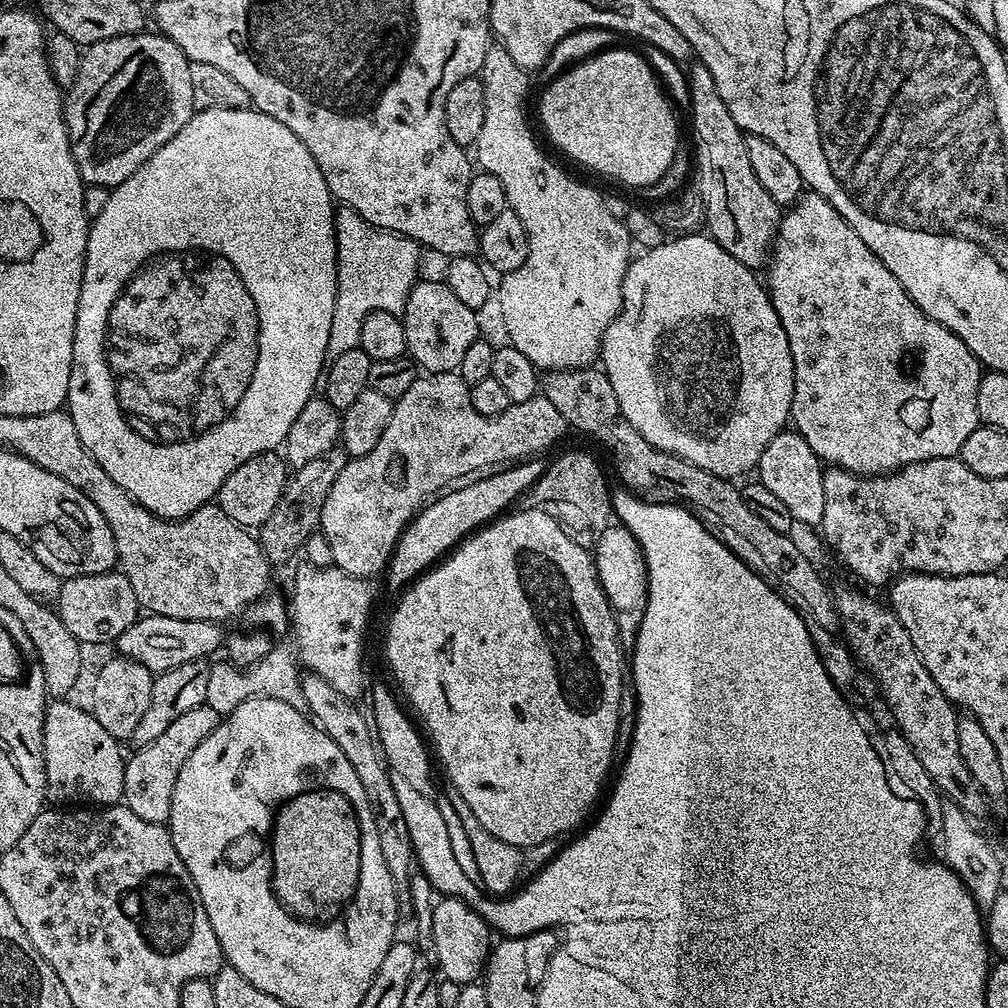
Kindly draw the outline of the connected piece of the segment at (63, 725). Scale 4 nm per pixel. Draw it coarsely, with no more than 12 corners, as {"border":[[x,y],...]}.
{"border":[[68,702],[44,709],[51,799],[120,802],[125,753]]}

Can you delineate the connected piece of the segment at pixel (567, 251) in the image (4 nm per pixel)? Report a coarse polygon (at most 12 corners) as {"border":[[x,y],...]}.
{"border":[[490,46],[474,160],[528,253],[498,280],[507,343],[589,367],[624,299],[625,221],[544,157],[529,73]]}

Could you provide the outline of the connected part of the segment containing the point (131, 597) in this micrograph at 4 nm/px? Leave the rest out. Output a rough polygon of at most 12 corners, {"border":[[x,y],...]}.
{"border":[[119,570],[67,577],[54,610],[84,646],[142,612]]}

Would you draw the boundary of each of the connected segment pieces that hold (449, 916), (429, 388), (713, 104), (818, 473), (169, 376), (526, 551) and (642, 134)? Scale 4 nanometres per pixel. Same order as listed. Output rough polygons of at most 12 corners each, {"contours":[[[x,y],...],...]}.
{"contours":[[[440,898],[434,961],[450,982],[475,984],[493,929],[464,900]],[[459,371],[417,375],[318,528],[379,577],[429,497],[544,454],[569,431],[543,394],[497,416]],[[714,74],[688,76],[706,232],[767,265],[781,209],[750,170]],[[779,432],[759,483],[797,525],[820,525],[824,468],[810,442]],[[251,106],[88,229],[66,411],[155,516],[321,383],[336,218]],[[528,506],[401,595],[384,656],[490,834],[585,823],[626,652]],[[638,53],[549,79],[540,124],[570,159],[642,190],[682,140]]]}

